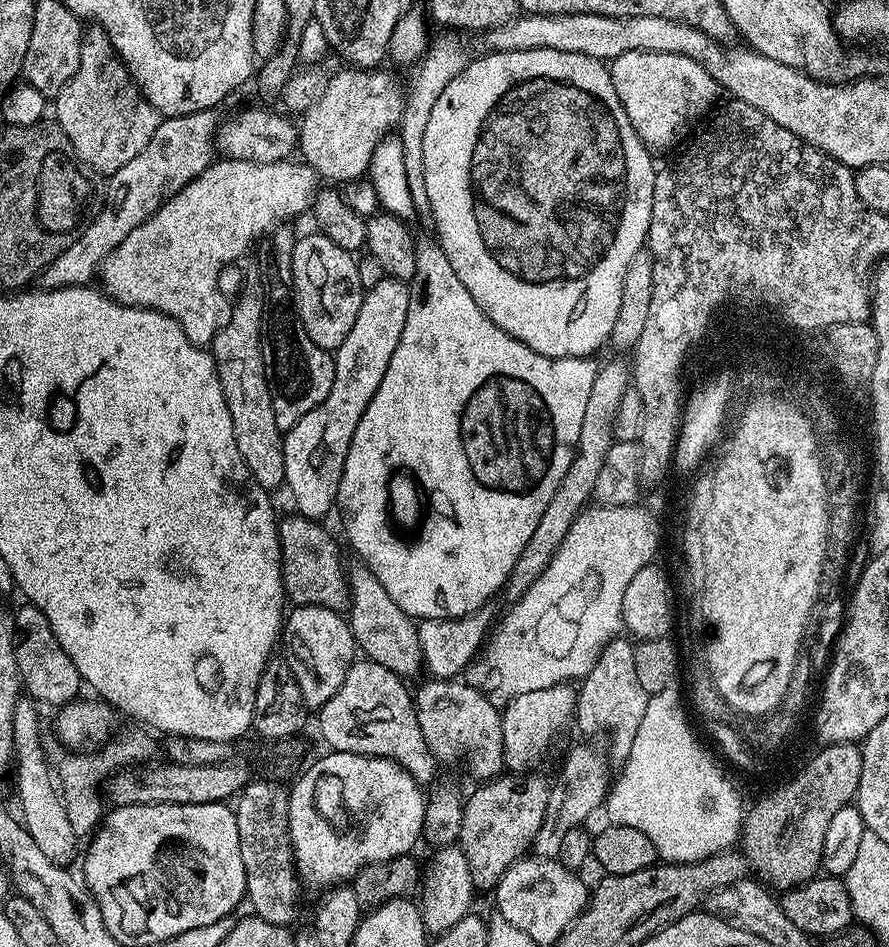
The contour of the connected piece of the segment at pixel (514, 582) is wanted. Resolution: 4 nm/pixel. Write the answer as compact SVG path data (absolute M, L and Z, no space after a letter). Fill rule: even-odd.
M620 360L599 365L594 386L590 386L586 398L586 414L582 414L582 430L576 443L578 451L572 457L570 470L566 470L558 490L554 490L550 506L546 506L542 518L538 518L538 527L535 528L534 534L530 534L530 542L526 542L522 554L518 554L518 562L514 562L514 570L509 574L502 589L502 596L505 596L508 602L520 600L526 594L526 590L530 590L534 582L538 582L546 566L550 566L558 546L562 546L562 538L566 538L570 526L574 526L580 513L591 501L588 499L593 499L596 479L608 460L608 451L614 443L614 421L618 414L618 406L622 406L622 398L630 391L633 380L631 367L628 364L624 365Z

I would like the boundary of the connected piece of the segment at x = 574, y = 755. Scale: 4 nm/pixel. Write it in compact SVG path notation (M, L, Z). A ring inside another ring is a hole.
M580 744L577 748L569 750L568 757L565 758L564 765L560 768L560 777L557 778L556 784L554 780L554 787L548 793L546 818L538 830L534 845L537 857L558 857L566 834L578 826L587 825L589 823L587 820L599 808L601 811L614 780L613 773L608 773L608 764L610 765L610 760L603 747L591 748L588 744Z

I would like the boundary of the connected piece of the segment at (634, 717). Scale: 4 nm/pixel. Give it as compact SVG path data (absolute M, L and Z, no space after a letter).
M614 638L600 652L588 673L579 681L574 713L574 724L588 736L602 731L603 728L612 728L612 737L606 743L606 752L616 762L623 762L630 754L634 734L638 732L638 722L642 722L642 714L646 714L650 695L642 690L638 682L638 670L634 667L636 650L633 641L628 640Z

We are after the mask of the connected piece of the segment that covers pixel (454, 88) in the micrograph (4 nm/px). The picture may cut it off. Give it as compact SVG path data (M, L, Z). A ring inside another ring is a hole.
M522 50L521 52L488 52L477 60L469 59L461 71L442 90L438 102L434 102L434 110L430 113L430 120L426 122L426 134L422 137L422 158L424 159L424 194L426 204L432 207L432 216L436 219L436 232L438 243L444 254L450 258L452 271L462 278L462 286L466 286L468 296L474 298L477 309L483 312L484 319L492 321L495 327L506 336L513 336L518 344L530 346L532 352L542 354L550 360L565 360L567 356L582 356L585 358L593 355L596 344L607 345L612 338L614 330L614 318L618 318L618 306L622 306L622 278L626 278L626 270L630 258L638 254L645 247L650 226L650 214L652 213L652 199L654 198L654 182L658 171L657 165L652 165L653 153L638 138L634 126L630 126L630 118L618 98L618 90L614 90L614 82L609 65L603 60L595 60L581 52L563 52L562 50Z

